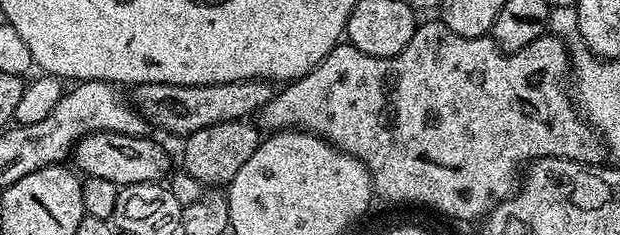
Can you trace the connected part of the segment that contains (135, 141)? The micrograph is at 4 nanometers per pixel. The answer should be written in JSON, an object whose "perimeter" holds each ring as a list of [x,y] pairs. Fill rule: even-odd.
{"perimeter":[[[90,133],[78,141],[73,150],[73,161],[79,164],[78,172],[88,177],[109,179],[109,183],[119,186],[132,185],[133,183],[149,183],[150,181],[162,182],[172,172],[171,161],[167,153],[155,141],[150,141],[150,136],[134,137],[133,135],[117,135],[116,133]]]}

